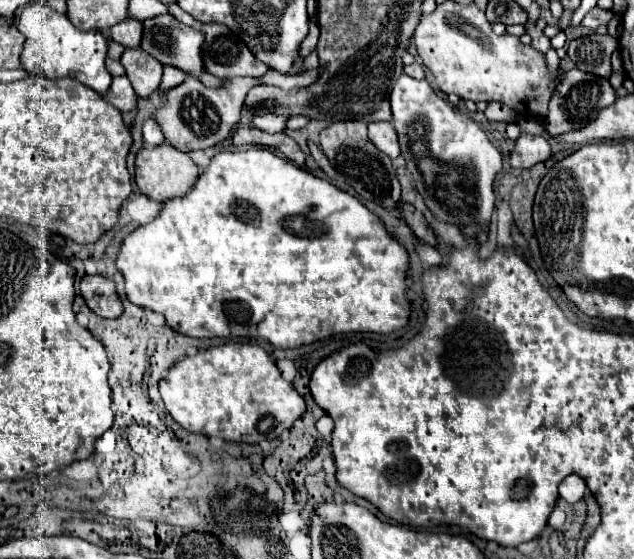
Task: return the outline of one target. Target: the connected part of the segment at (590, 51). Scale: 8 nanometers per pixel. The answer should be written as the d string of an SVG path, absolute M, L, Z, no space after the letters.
M591 34L585 38L571 40L567 46L567 56L575 62L575 66L583 72L609 78L611 76L611 54L617 50L617 38Z

